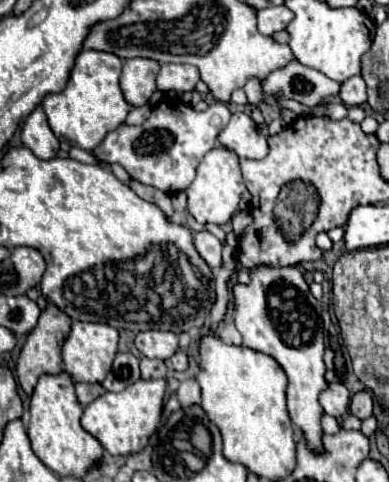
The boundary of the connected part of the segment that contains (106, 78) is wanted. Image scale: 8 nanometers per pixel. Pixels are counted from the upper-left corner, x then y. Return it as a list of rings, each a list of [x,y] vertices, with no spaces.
[[[81,51],[77,55],[65,89],[61,93],[47,95],[41,103],[55,137],[67,139],[71,147],[93,151],[95,145],[99,145],[99,141],[103,141],[103,137],[111,133],[111,129],[117,129],[125,121],[131,105],[123,99],[123,93],[119,89],[121,65],[123,61],[113,53]]]

